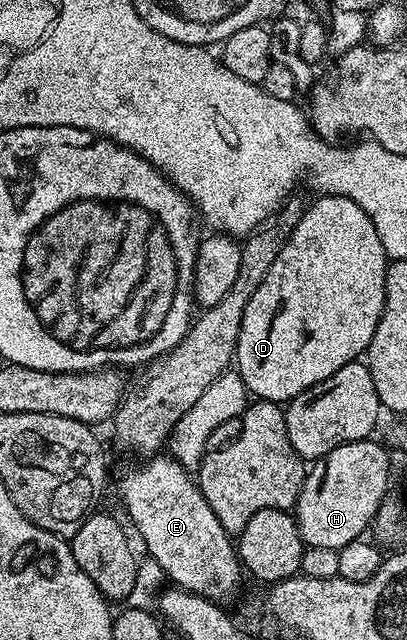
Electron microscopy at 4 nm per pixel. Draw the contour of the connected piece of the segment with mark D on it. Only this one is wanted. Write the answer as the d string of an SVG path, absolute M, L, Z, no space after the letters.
M319 195L312 207L308 206L297 221L293 233L285 241L281 253L277 253L277 261L269 265L269 273L265 273L265 281L257 285L257 293L249 297L249 305L245 305L245 313L241 317L241 333L235 346L234 366L237 374L242 377L248 392L256 400L286 405L293 397L305 393L313 385L325 381L325 377L333 377L337 369L356 362L366 352L367 346L373 341L373 333L377 333L377 321L381 321L381 313L385 309L385 273L388 257L385 245L381 245L381 237L377 237L377 229L373 229L373 221L357 201L349 201L349 197L340 195Z

